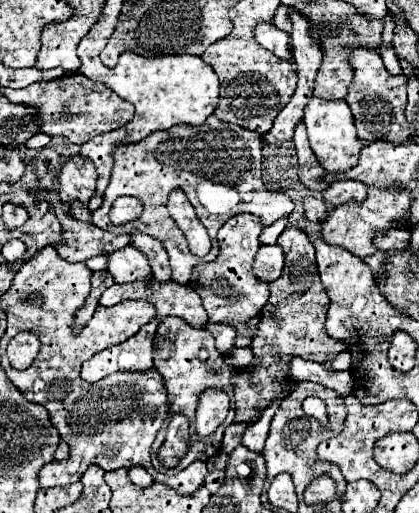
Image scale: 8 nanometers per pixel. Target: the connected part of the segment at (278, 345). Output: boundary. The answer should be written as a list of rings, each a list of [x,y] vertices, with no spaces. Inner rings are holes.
[[[288,226],[280,234],[278,244],[286,252],[284,272],[270,284],[270,300],[260,314],[260,330],[250,344],[254,360],[246,368],[238,370],[238,380],[232,380],[236,422],[256,422],[260,418],[260,410],[266,408],[270,400],[282,392],[284,384],[290,382],[286,364],[292,356],[324,362],[334,360],[348,346],[344,340],[336,340],[324,330],[328,296],[316,270],[314,246],[308,234],[302,228]]]

